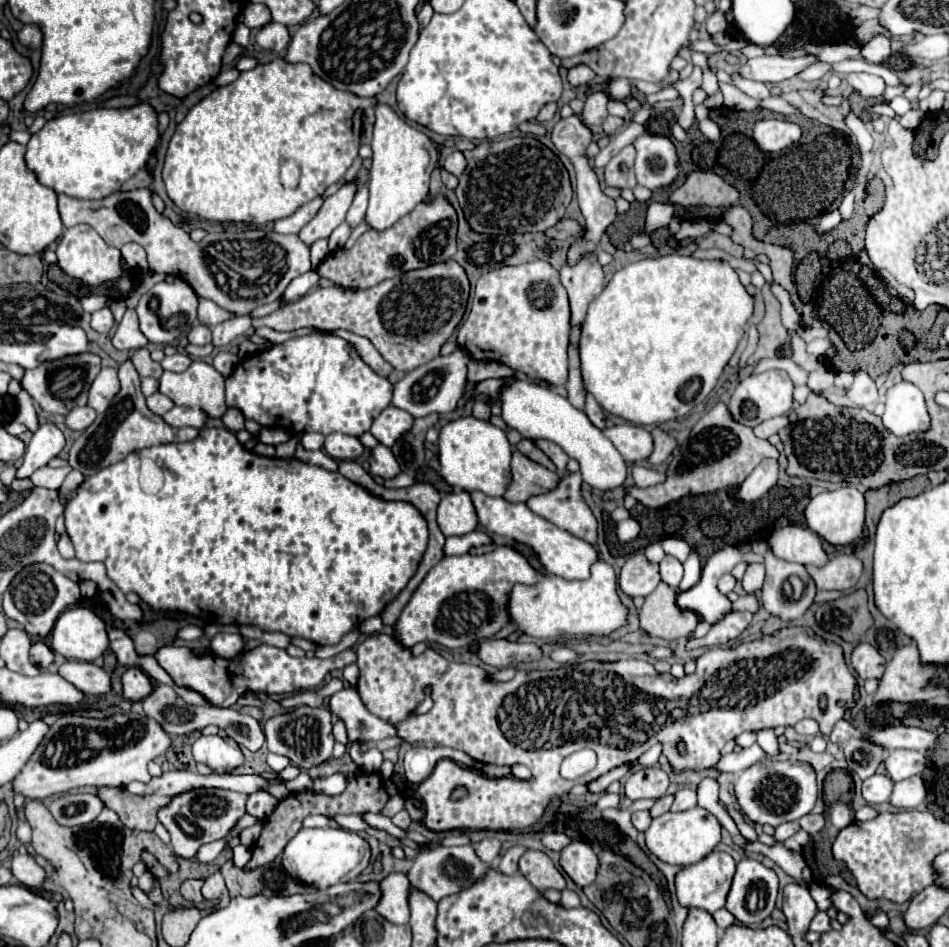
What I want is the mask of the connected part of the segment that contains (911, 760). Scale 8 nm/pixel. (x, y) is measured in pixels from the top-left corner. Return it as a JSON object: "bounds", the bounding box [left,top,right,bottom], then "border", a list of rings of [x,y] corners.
{"bounds":[883,750,925,782],"border":[[[893,750],[883,760],[887,774],[893,782],[901,782],[915,774],[921,774],[925,768],[925,754],[915,750]]]}

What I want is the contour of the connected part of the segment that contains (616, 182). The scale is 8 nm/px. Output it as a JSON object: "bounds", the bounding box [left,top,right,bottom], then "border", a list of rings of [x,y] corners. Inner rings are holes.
{"bounds":[605,146,637,190],"border":[[[625,146],[617,156],[613,156],[605,166],[605,186],[619,190],[635,188],[637,180],[633,174],[633,158],[635,158],[633,146]]]}

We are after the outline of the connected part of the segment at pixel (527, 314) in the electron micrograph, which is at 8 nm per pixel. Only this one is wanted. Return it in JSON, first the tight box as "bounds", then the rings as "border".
{"bounds":[457,260,569,386],"border":[[[535,260],[481,276],[471,312],[457,332],[457,344],[475,360],[495,360],[553,386],[565,384],[569,300],[559,282],[559,272],[549,262]]]}

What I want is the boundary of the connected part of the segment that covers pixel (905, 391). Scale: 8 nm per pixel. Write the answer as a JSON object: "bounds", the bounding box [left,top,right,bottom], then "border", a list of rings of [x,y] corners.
{"bounds":[883,382,929,436],"border":[[[897,382],[885,394],[883,426],[895,436],[907,436],[911,432],[929,428],[929,414],[923,394],[911,382]]]}

